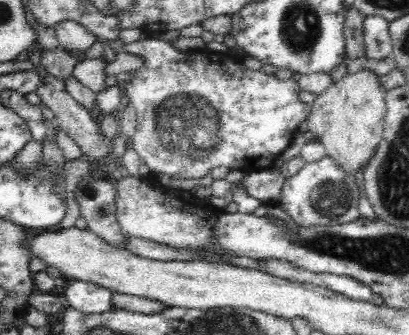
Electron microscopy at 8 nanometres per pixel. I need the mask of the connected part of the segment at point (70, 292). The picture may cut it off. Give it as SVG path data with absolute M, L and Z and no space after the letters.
M74 280L61 291L60 295L66 299L70 307L86 315L104 313L104 310L113 309L113 304L110 302L110 290L95 283Z

